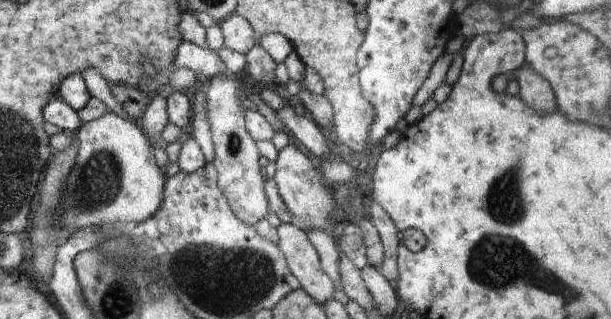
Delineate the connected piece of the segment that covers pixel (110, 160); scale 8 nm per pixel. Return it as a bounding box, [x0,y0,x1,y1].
[55,112,167,237]

